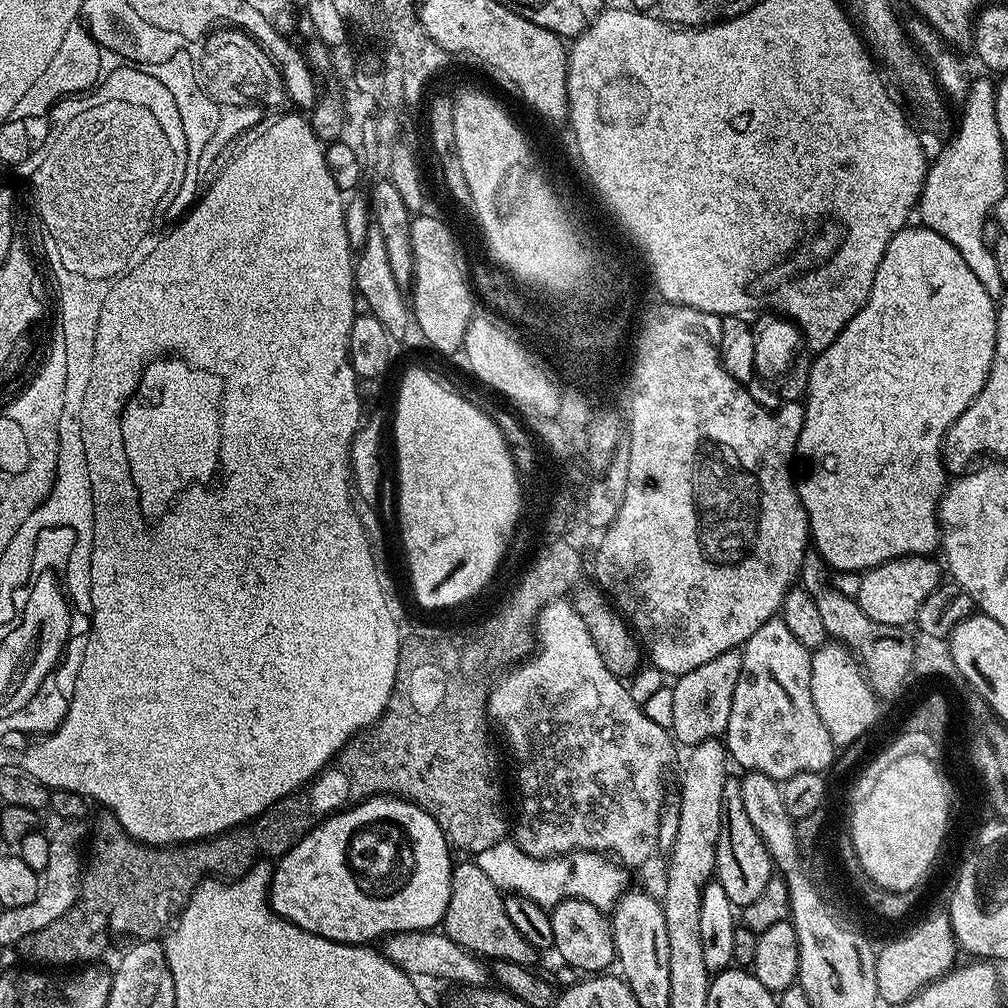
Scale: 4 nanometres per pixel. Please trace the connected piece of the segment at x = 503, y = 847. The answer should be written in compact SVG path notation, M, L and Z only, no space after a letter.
M506 838L488 849L475 853L475 862L481 870L505 893L524 896L551 910L564 900L585 900L590 906L598 906L606 914L611 913L620 897L629 891L629 869L615 859L599 852L567 852L565 856L550 856L539 860L523 852L515 842Z

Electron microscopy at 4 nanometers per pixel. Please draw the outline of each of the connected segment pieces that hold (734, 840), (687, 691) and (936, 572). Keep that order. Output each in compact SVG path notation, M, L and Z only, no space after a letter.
M730 778L722 790L722 822L716 843L715 883L726 890L726 898L730 898L732 905L741 910L758 898L758 894L761 894L773 877L772 855L766 850L764 839L758 830L754 830L754 822L750 822L750 817L742 806L740 781Z
M733 650L710 658L698 670L675 677L671 685L674 720L670 732L677 745L695 746L723 737L726 722L730 722L730 702L734 698L734 686L738 686L738 674L742 674L742 651Z
M931 555L903 556L869 568L861 575L861 586L855 596L862 613L874 622L890 628L899 629L902 624L908 623L911 625L915 621L919 607L942 583L941 565L936 565L932 559Z

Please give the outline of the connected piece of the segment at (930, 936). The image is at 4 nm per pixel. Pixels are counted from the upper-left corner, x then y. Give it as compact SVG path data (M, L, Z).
M940 914L922 921L913 932L890 941L884 949L880 948L875 953L879 999L884 1004L907 1005L910 997L952 971L957 963L956 952L958 953L956 935L952 932L952 924L947 915Z

